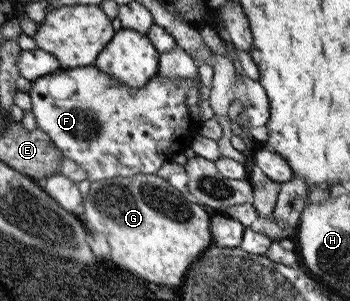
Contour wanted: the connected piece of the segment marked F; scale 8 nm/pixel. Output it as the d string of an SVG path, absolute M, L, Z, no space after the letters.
M93 64L72 69L59 68L37 78L32 81L28 94L38 128L49 135L63 156L83 166L89 173L89 180L95 182L113 177L157 173L163 162L172 159L177 151L191 146L202 124L200 88L201 81L168 79L158 72L145 83L145 88L135 90L112 79L110 74Z

